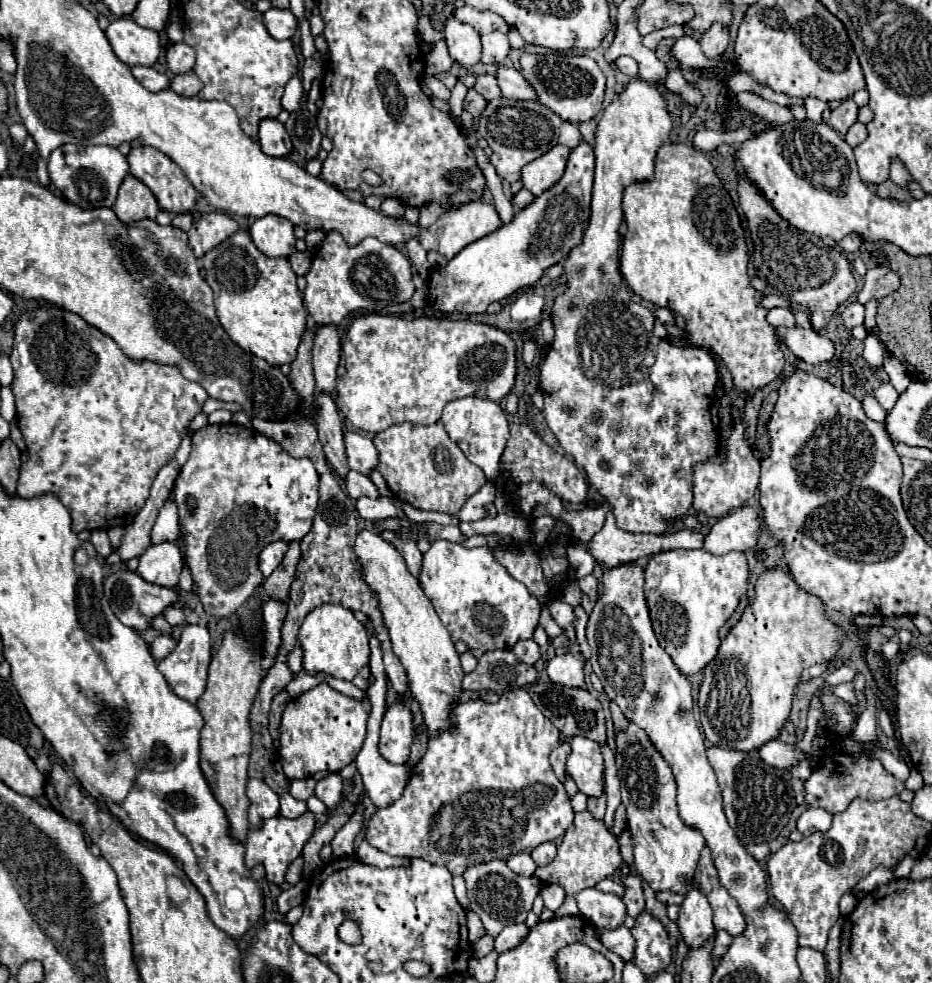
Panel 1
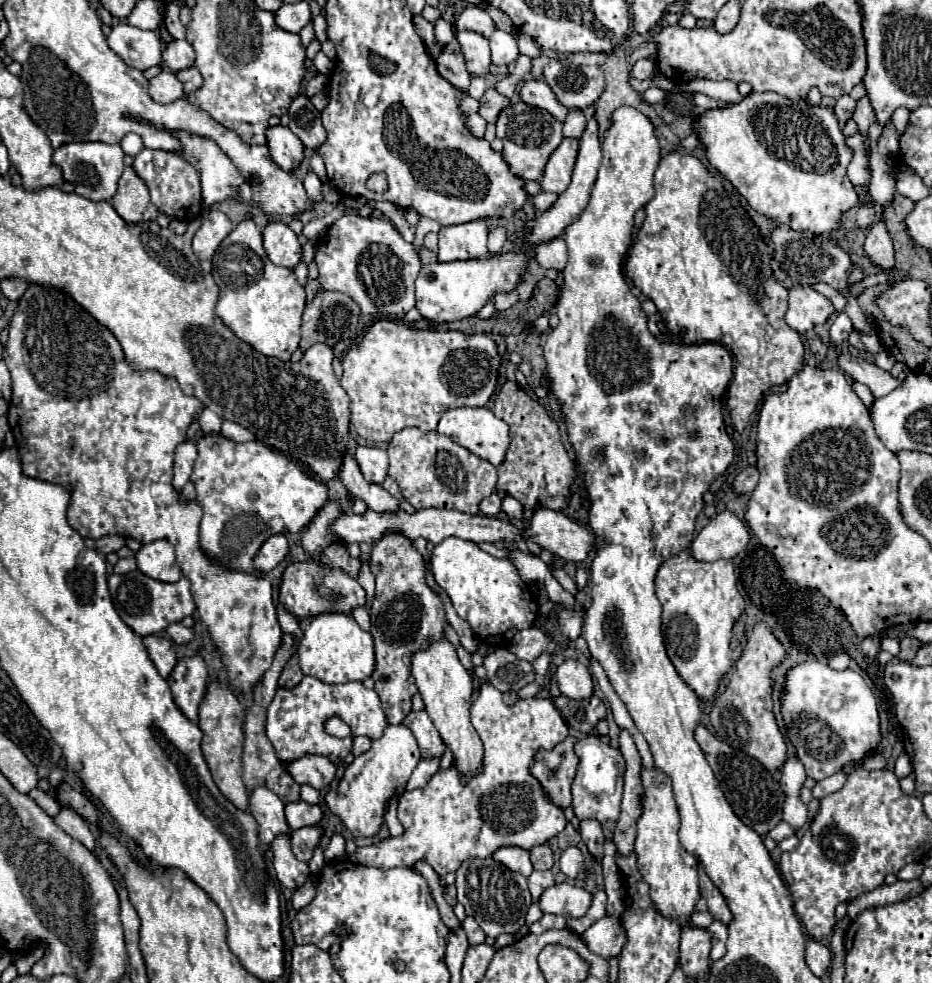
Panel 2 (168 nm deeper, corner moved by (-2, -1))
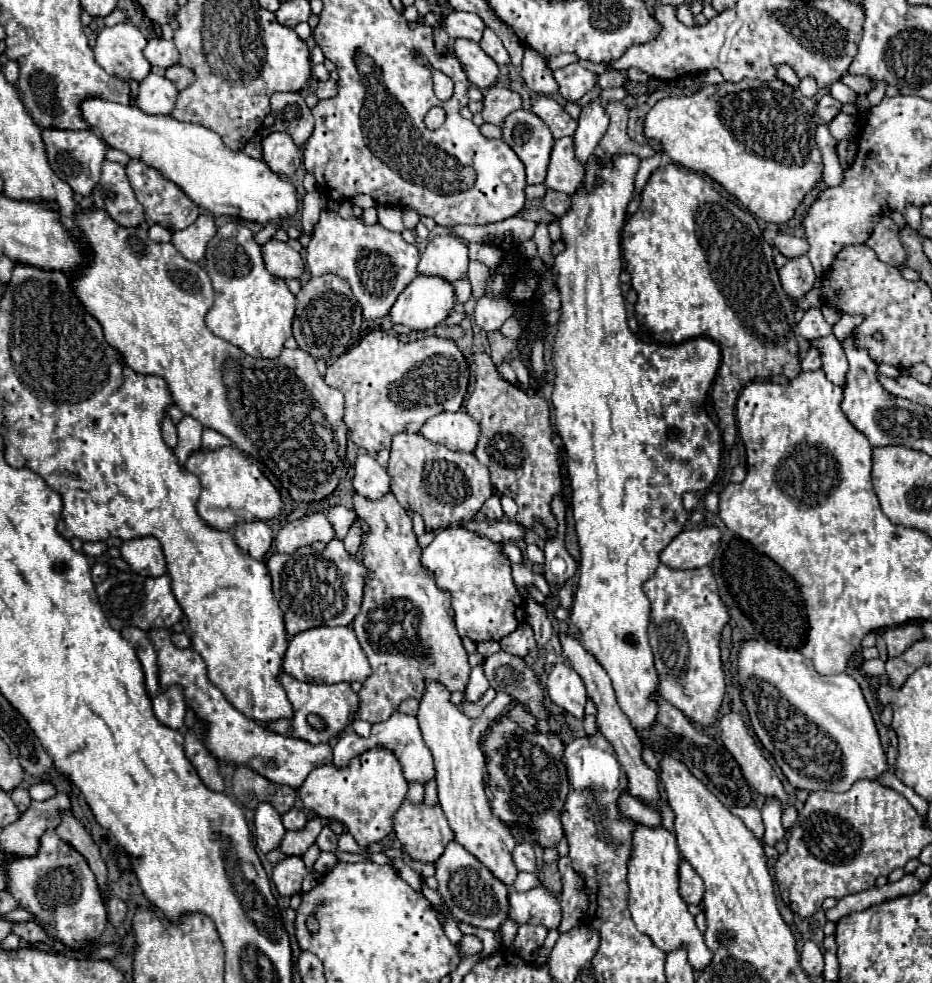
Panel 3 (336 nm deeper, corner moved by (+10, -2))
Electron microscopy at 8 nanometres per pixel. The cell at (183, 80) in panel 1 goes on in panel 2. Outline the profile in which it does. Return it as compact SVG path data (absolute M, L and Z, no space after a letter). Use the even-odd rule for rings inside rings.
M186 68L186 70L180 70L178 74L178 80L184 84L184 94L192 94L194 90L198 90L202 86L202 74L198 72L198 68Z

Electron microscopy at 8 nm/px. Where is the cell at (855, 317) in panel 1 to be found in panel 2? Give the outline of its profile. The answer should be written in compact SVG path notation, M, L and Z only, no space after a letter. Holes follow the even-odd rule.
M840 312L840 314L836 316L832 328L830 328L830 340L832 340L834 344L840 344L840 342L844 342L844 340L848 338L848 334L850 334L852 330L854 330L852 320L848 318L846 312Z

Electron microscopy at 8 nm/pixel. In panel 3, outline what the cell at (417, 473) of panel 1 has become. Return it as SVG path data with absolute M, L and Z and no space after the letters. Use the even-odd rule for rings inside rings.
M400 433L392 439L388 473L398 503L404 509L418 513L424 519L424 525L434 531L472 521L484 501L494 493L486 465L472 453L450 451L444 445L430 443L418 433Z

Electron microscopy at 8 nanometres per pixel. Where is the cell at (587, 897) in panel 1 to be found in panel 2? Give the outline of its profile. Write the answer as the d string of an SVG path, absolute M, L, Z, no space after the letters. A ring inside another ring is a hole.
M562 882L544 890L538 904L544 914L550 912L550 914L562 914L564 918L580 918L590 908L592 894L576 884Z

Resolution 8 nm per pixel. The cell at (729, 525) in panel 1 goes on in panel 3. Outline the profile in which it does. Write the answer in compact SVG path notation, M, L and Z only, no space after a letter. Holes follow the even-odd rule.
M716 527L686 529L678 533L660 553L660 563L670 569L696 569L710 565L722 533Z

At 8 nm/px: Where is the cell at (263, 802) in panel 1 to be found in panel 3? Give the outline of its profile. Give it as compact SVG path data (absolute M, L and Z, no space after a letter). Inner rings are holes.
M260 803L256 811L256 843L262 853L270 853L280 847L286 829L280 815L270 803Z

